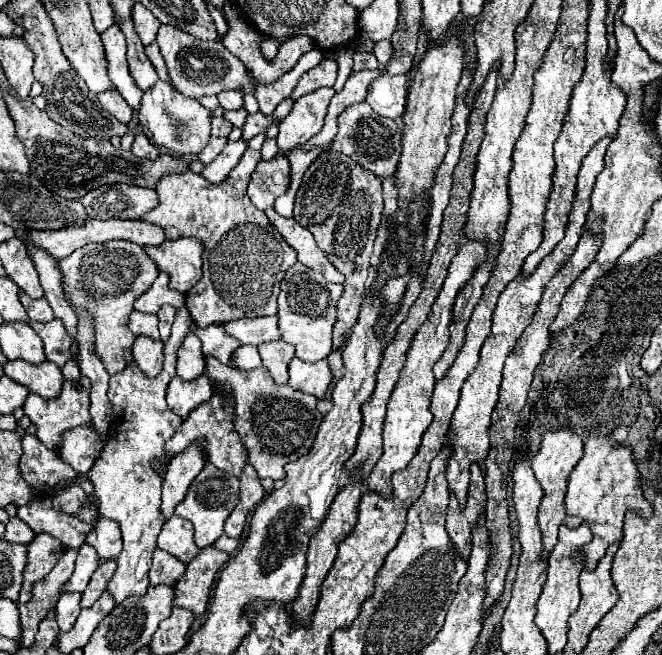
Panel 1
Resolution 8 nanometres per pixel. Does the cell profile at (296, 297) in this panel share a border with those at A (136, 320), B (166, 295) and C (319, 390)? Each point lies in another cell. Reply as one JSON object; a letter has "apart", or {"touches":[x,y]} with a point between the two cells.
{"A":"apart","B":"apart","C":{"touches":[309,361]}}

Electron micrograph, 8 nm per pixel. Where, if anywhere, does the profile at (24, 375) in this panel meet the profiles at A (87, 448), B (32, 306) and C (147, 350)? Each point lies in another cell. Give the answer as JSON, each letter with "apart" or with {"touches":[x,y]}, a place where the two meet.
{"A":"apart","B":"apart","C":"apart"}

